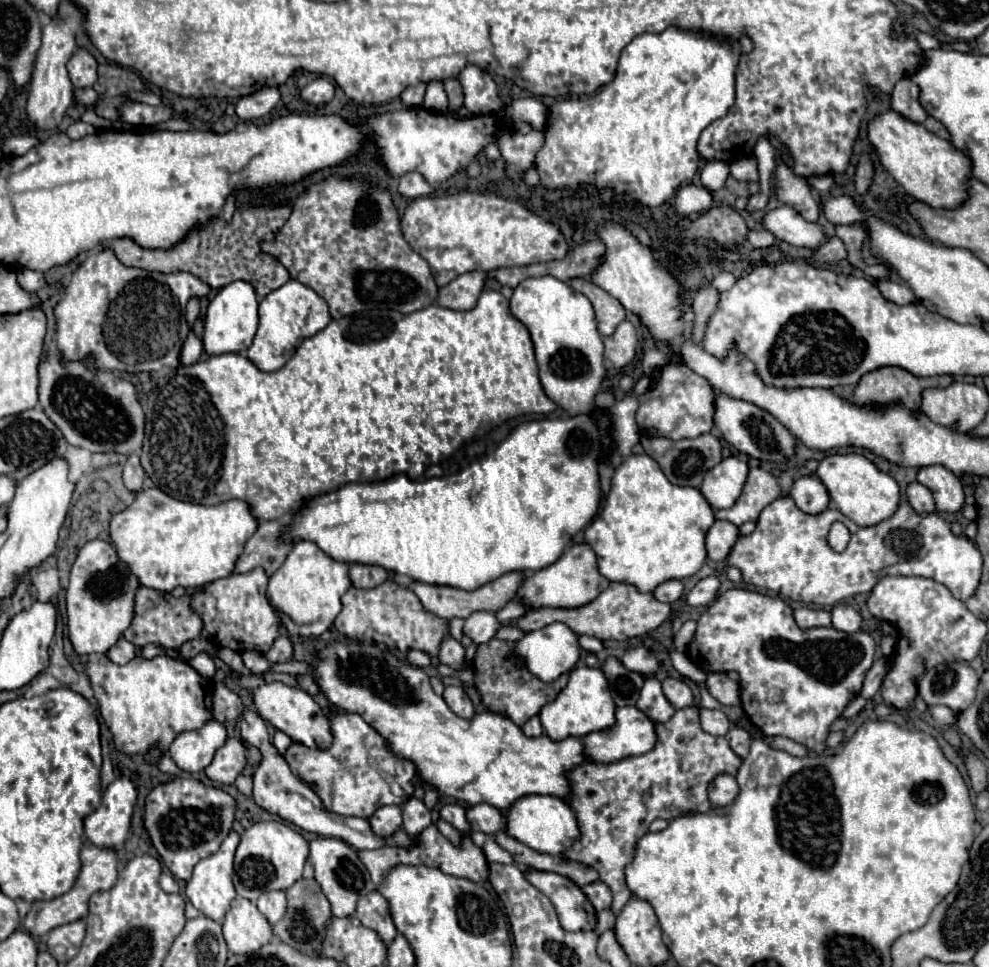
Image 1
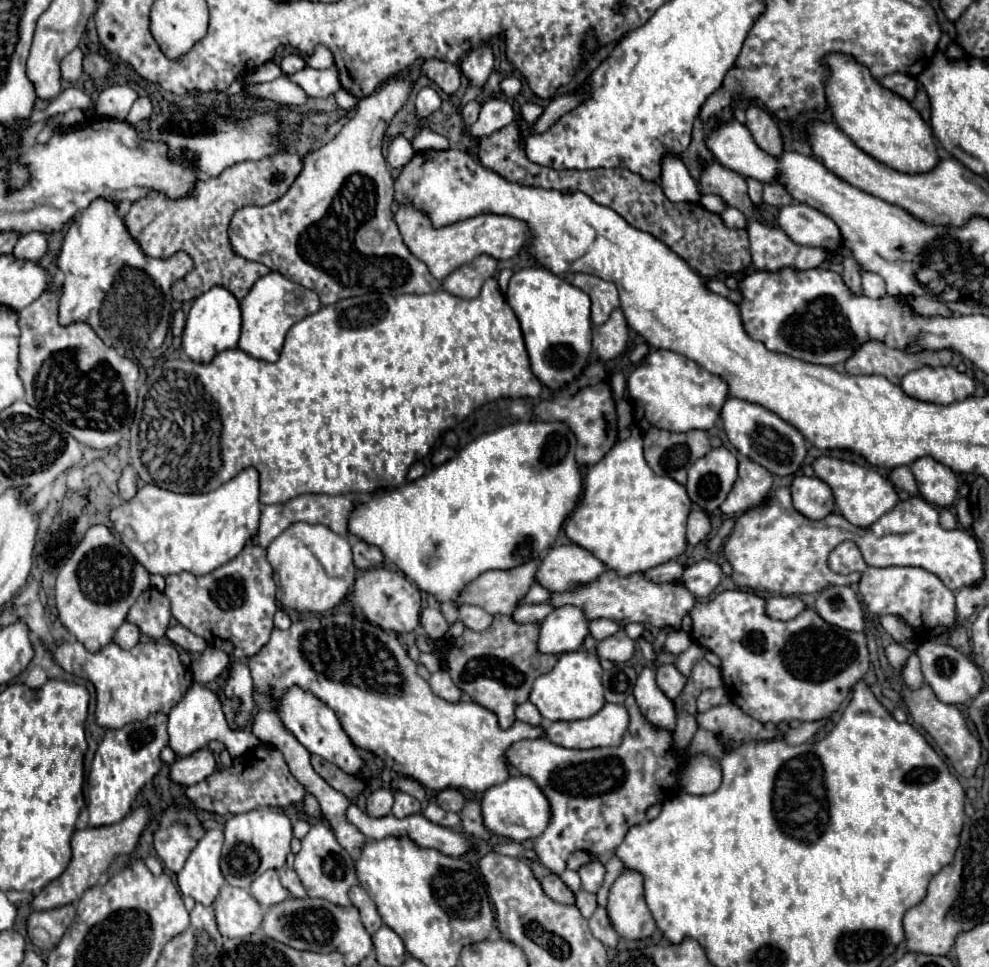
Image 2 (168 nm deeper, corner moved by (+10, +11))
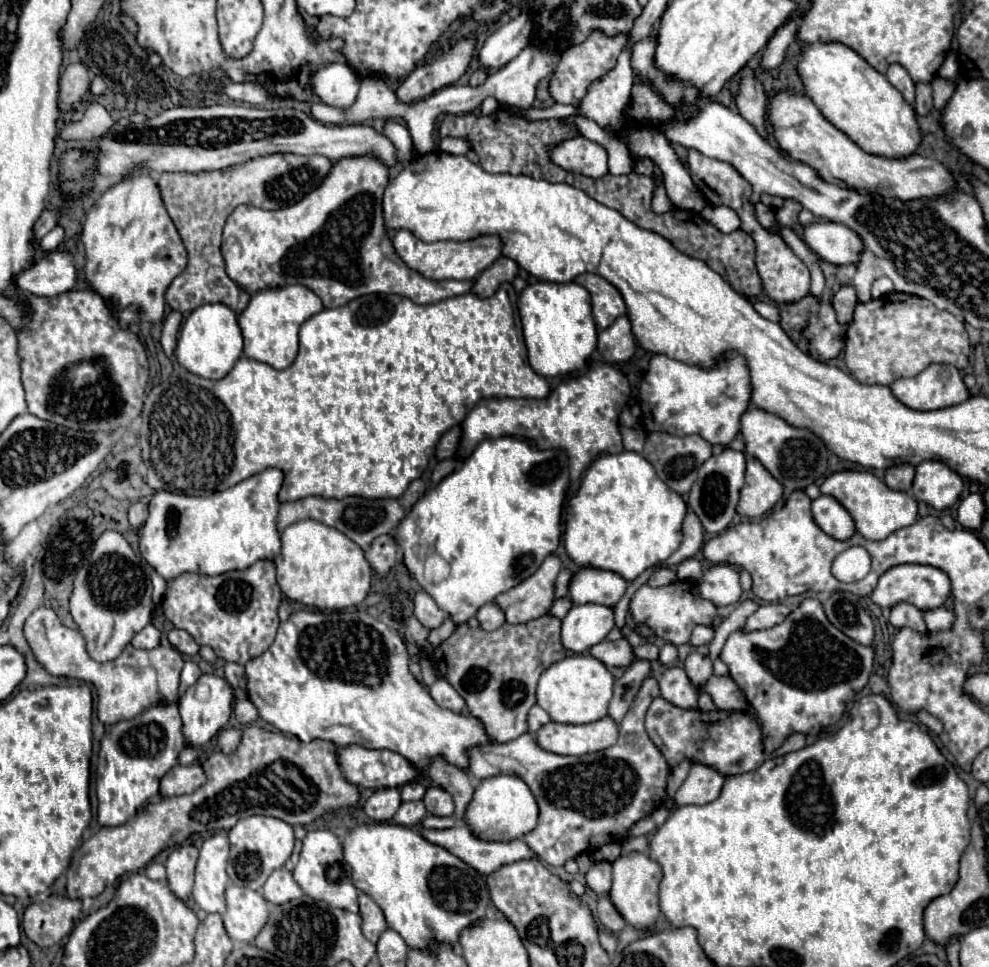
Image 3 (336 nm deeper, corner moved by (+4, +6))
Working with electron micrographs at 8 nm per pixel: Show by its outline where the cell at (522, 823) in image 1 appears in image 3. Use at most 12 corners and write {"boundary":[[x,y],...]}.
{"boundary":[[524,780],[478,784],[464,822],[480,840],[534,830],[538,804]]}

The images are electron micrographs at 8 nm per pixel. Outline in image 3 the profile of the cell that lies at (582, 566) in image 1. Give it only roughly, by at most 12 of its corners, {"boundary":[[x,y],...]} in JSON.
{"boundary":[[580,568],[574,604],[614,606],[628,582],[616,572]]}

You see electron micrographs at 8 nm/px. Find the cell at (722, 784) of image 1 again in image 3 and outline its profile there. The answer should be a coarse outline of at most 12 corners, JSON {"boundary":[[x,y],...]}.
{"boundary":[[692,764],[678,788],[678,806],[708,804],[718,798],[724,776]]}

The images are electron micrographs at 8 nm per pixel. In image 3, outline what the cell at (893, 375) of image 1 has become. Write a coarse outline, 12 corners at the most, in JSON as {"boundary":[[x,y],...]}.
{"boundary":[[892,292],[854,308],[844,352],[890,386],[968,366],[964,322]]}

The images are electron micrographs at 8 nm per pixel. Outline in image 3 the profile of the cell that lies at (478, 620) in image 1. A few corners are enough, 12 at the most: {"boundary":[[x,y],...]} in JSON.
{"boundary":[[484,604],[476,618],[484,630],[498,630],[506,622],[502,608]]}

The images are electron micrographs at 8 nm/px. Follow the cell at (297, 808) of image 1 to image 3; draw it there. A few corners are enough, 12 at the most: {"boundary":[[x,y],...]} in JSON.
{"boundary":[[464,824],[422,830],[476,872],[536,858],[522,838],[486,842]]}

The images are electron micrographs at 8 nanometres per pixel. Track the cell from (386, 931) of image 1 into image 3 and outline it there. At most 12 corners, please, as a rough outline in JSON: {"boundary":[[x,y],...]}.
{"boundary":[[358,894],[362,934],[376,942],[388,928],[378,904]]}

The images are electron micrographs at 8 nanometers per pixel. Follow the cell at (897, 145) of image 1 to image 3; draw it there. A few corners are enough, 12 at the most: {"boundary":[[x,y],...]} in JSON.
{"boundary":[[804,44],[796,72],[864,152],[914,154],[914,108],[852,48]]}

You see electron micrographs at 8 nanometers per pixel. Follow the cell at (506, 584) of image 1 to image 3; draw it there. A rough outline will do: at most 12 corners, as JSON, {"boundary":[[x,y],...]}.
{"boundary":[[560,558],[496,598],[510,624],[548,614]]}

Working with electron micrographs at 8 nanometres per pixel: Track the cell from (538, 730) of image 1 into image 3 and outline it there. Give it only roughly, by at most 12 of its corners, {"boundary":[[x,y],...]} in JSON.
{"boundary":[[534,704],[528,714],[530,732],[550,722],[550,716]]}

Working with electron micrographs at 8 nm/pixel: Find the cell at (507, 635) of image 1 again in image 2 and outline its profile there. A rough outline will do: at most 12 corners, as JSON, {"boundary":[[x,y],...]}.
{"boundary":[[548,603],[520,605],[510,617],[540,623],[554,607]]}

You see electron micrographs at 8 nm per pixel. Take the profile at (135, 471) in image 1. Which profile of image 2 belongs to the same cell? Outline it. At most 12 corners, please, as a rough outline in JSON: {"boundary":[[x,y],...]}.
{"boundary":[[124,467],[118,481],[120,497],[126,501],[136,495],[136,473]]}

